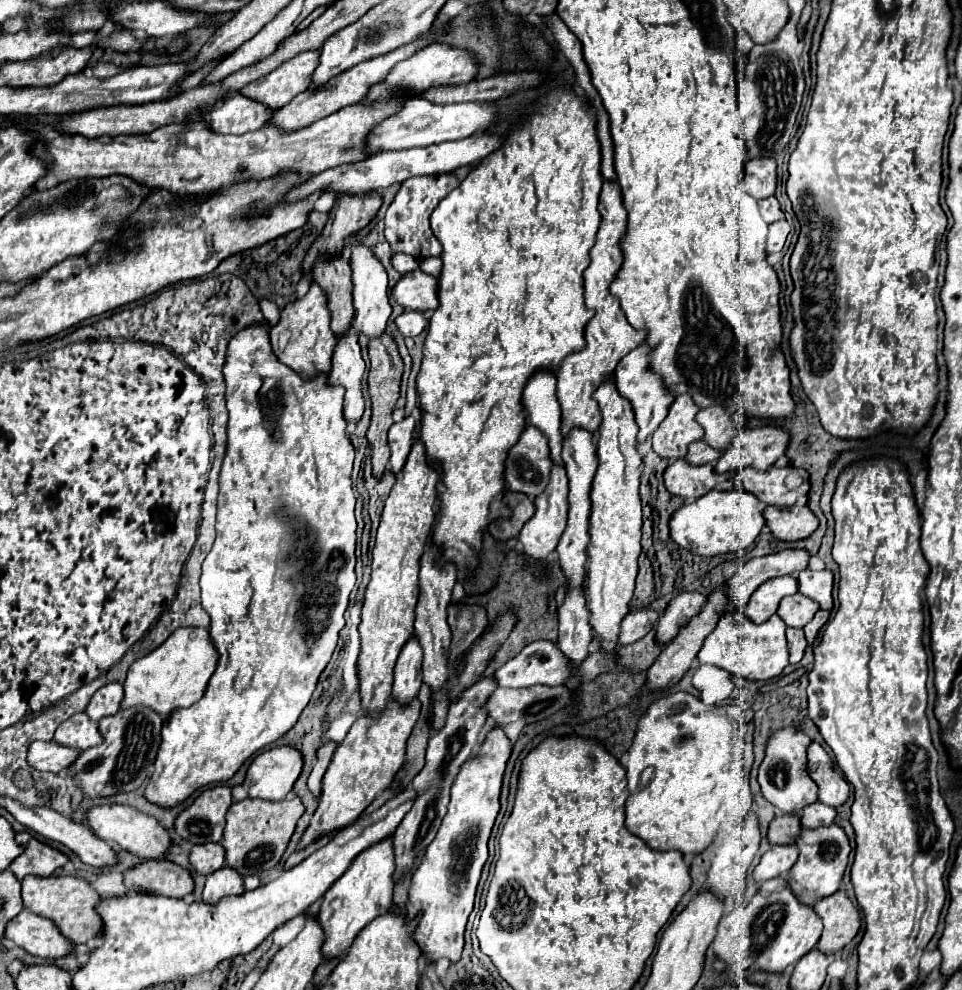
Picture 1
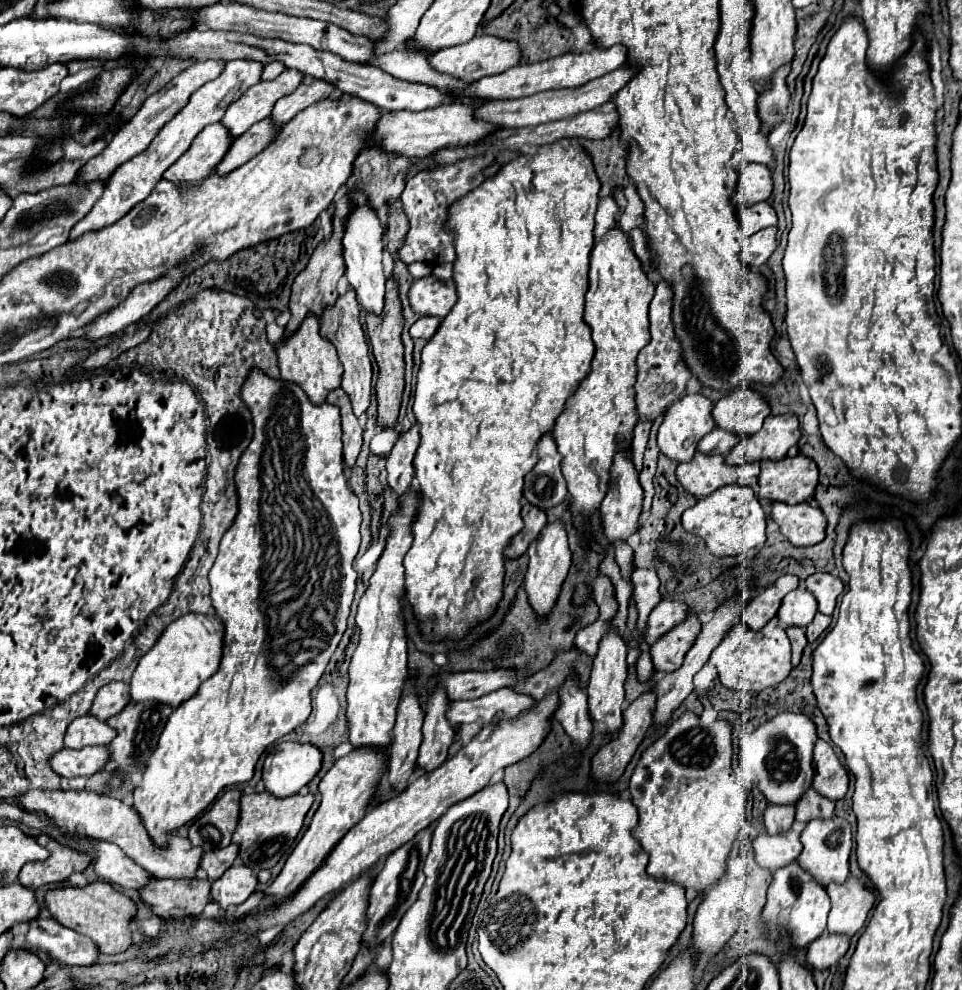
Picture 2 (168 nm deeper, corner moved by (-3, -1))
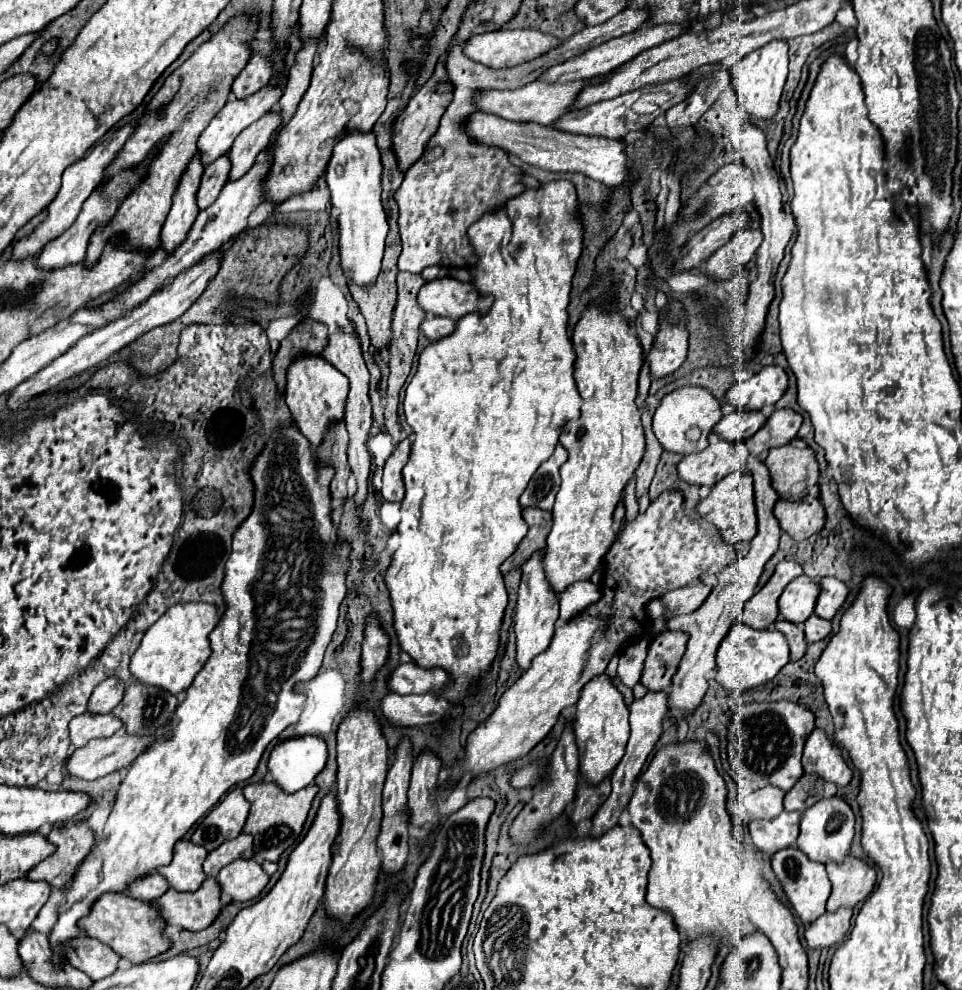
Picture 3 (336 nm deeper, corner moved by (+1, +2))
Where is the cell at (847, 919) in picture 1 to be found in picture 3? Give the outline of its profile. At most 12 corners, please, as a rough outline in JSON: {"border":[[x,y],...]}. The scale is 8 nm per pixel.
{"border":[[853,856],[827,864],[827,912],[853,910],[873,892],[875,870]]}

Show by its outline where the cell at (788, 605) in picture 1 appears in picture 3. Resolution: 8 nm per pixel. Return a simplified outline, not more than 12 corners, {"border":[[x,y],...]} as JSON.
{"border":[[791,580],[779,598],[779,614],[803,624],[813,614],[819,580]]}

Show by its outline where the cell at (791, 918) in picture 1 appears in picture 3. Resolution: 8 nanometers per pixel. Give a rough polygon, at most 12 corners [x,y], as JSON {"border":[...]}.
{"border":[[797,848],[771,866],[805,926],[825,914],[831,882]]}

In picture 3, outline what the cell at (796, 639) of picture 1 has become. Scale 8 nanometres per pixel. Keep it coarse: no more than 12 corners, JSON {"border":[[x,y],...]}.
{"border":[[777,620],[775,628],[791,646],[791,660],[805,654],[803,628]]}

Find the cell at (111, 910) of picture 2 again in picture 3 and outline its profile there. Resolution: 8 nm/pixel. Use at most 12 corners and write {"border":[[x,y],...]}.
{"border":[[123,892],[101,894],[81,932],[133,964],[165,952],[161,916]]}

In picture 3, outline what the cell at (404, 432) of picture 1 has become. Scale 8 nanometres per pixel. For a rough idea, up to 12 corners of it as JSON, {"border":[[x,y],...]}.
{"border":[[411,440],[395,446],[383,466],[381,494],[389,502],[405,496],[401,470]]}

